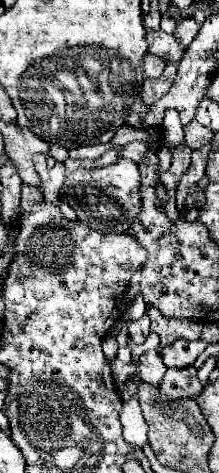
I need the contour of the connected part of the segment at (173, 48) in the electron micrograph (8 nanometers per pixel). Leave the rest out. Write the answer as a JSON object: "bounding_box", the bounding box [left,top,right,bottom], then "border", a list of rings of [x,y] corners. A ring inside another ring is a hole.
{"bounding_box":[145,28,185,62],"border":[[[159,28],[159,30],[147,30],[145,40],[147,40],[147,44],[149,44],[149,52],[151,52],[151,54],[161,56],[161,58],[167,58],[169,62],[181,60],[181,52],[185,52],[185,48],[181,48],[181,46],[175,42],[173,34],[163,32],[161,28]]]}

